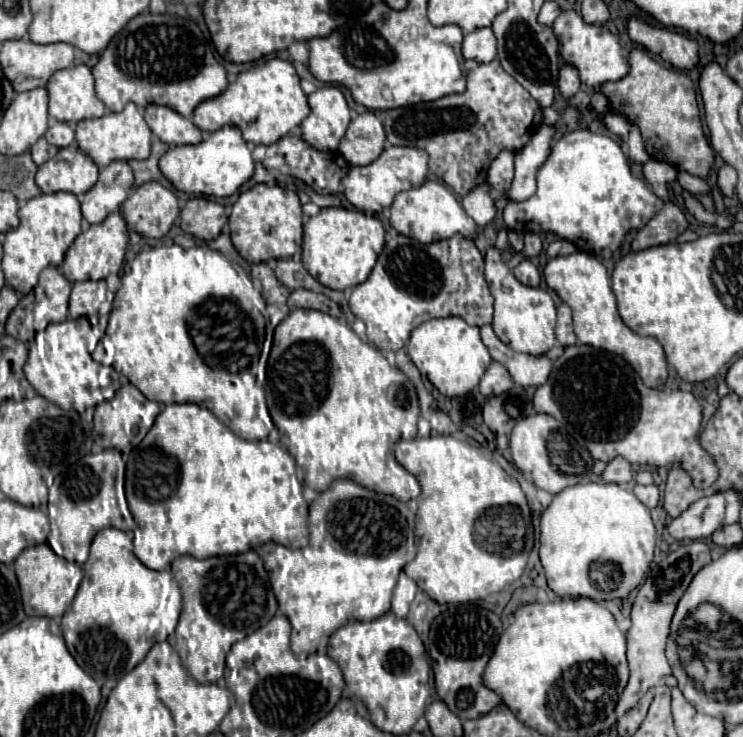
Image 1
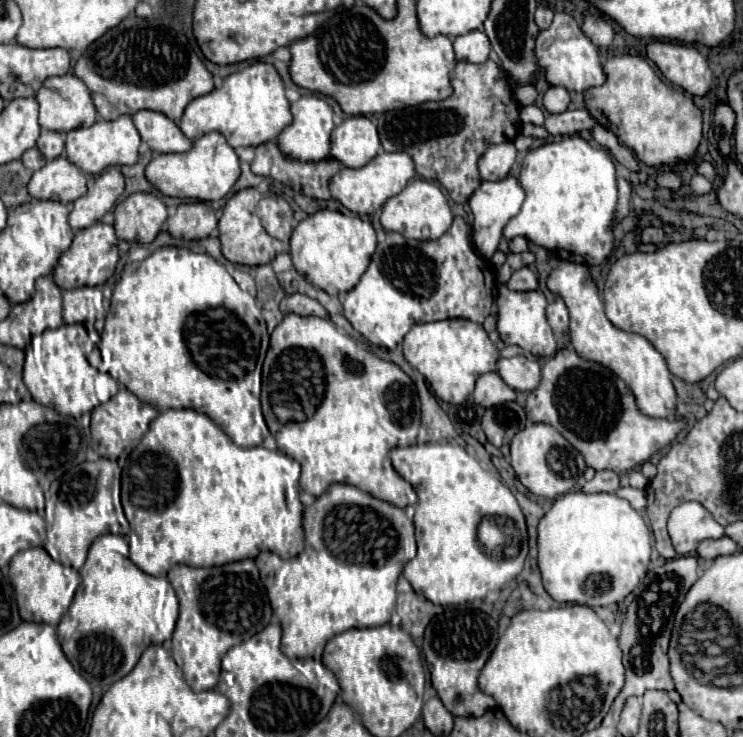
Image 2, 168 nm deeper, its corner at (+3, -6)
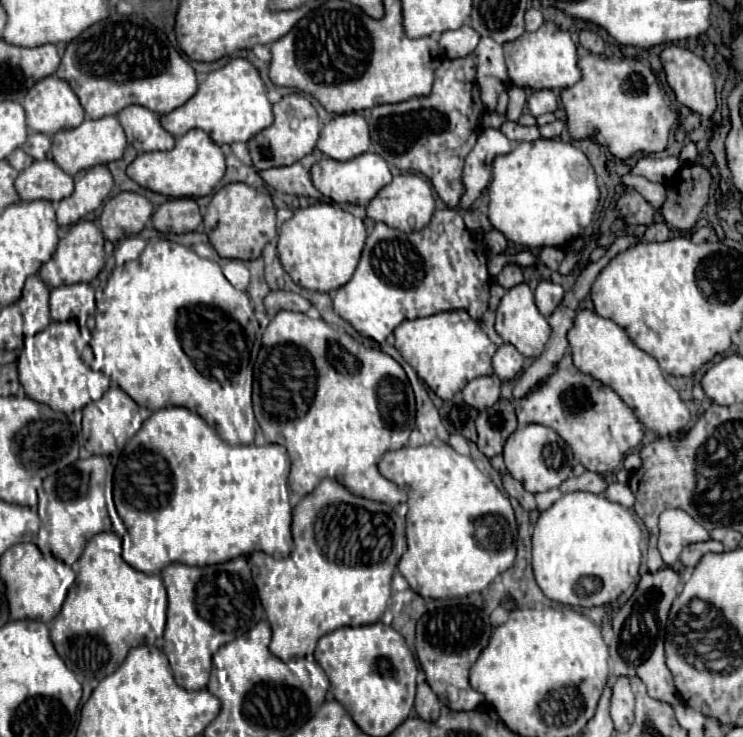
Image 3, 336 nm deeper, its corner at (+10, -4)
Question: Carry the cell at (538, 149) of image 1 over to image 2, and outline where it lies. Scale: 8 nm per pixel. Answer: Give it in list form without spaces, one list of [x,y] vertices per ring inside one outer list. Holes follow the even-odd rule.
[[[510,176],[506,180],[500,180],[496,184],[492,182],[482,182],[482,186],[472,194],[470,198],[470,208],[474,214],[474,224],[472,224],[472,242],[476,246],[476,250],[484,256],[484,258],[492,258],[492,254],[498,248],[498,242],[502,238],[502,228],[506,226],[506,222],[516,216],[516,212],[520,210],[524,202],[524,190],[520,188],[518,178]]]

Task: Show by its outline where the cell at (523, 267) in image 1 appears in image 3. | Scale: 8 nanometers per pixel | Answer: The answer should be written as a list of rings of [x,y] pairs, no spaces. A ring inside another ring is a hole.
[[[511,264],[511,266],[505,266],[503,268],[503,272],[495,278],[503,288],[513,288],[513,286],[517,286],[517,284],[521,284],[523,282],[523,270],[521,270],[521,266],[515,266],[515,264]]]

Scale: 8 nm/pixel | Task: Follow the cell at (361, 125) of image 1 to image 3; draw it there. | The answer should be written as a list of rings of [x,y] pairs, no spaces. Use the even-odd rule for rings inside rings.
[[[353,112],[329,120],[319,134],[317,148],[329,158],[345,162],[367,152],[369,144],[369,126],[363,116]]]

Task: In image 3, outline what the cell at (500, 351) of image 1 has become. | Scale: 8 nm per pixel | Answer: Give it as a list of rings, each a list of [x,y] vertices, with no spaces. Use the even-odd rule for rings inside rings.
[[[511,344],[501,346],[493,356],[493,372],[501,380],[515,380],[521,374],[523,364],[525,364],[525,356],[517,352],[517,348]]]

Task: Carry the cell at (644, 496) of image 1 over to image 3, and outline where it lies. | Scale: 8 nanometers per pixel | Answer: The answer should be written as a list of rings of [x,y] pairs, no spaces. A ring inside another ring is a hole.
[[[613,482],[613,484],[609,484],[609,488],[605,490],[605,496],[607,496],[609,500],[613,500],[613,502],[625,506],[625,508],[631,508],[631,506],[635,504],[635,496],[633,496],[633,492],[629,490],[627,484],[621,484],[621,482]]]

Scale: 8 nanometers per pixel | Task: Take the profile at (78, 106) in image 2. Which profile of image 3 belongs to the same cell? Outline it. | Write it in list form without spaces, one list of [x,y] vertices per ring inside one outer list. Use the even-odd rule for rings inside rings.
[[[57,76],[37,82],[25,96],[23,108],[27,112],[29,130],[49,136],[57,130],[79,126],[85,120],[85,110],[79,98],[71,86]]]

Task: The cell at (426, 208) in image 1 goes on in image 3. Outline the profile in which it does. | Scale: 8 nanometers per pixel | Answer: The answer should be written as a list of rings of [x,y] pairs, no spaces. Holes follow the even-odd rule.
[[[407,173],[393,176],[393,182],[379,190],[379,194],[367,206],[367,216],[375,222],[385,222],[387,226],[393,226],[397,230],[417,232],[431,222],[433,210],[435,210],[435,198],[429,182],[422,175]]]

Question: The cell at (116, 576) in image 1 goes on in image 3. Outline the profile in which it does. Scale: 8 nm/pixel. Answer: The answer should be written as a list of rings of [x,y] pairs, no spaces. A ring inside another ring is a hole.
[[[102,532],[95,535],[86,545],[83,554],[81,554],[81,560],[79,560],[79,572],[77,572],[77,578],[75,578],[75,584],[71,586],[67,598],[65,598],[65,604],[63,604],[63,610],[59,612],[59,616],[51,622],[51,640],[53,640],[53,646],[57,650],[57,654],[63,658],[63,662],[67,664],[69,670],[73,670],[77,674],[77,678],[81,682],[89,682],[91,686],[95,686],[97,682],[101,682],[101,678],[113,674],[113,670],[117,670],[117,666],[121,666],[121,662],[125,660],[127,652],[135,646],[141,646],[141,644],[154,645],[155,641],[163,636],[165,630],[165,614],[167,614],[167,592],[165,592],[165,586],[161,582],[161,572],[159,574],[143,574],[135,568],[131,568],[125,560],[123,560],[122,554],[122,539],[124,542],[124,536],[119,537],[113,532]]]

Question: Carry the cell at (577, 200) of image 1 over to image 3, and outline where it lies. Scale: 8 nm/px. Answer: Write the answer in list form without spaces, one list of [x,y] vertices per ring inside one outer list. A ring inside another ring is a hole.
[[[545,140],[517,144],[507,156],[497,156],[493,162],[493,178],[489,184],[489,222],[507,240],[527,248],[567,248],[575,238],[583,236],[587,226],[593,222],[601,190],[597,186],[597,174],[587,156],[563,140]]]

